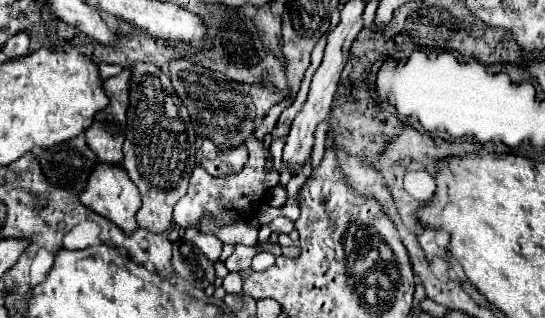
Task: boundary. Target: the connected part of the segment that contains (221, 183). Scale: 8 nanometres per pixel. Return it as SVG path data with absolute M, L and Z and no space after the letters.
M254 135L248 137L246 147L248 147L248 161L244 163L242 171L238 171L238 173L232 173L226 177L214 177L200 165L192 171L186 197L182 197L178 201L178 205L174 207L174 225L178 225L180 229L190 229L190 227L200 229L200 221L206 215L214 217L214 221L218 225L230 225L236 221L248 221L254 215L254 211L260 209L268 191L278 185L280 175L274 167L270 171L266 169L268 149L264 147L264 143L260 139L256 139Z

